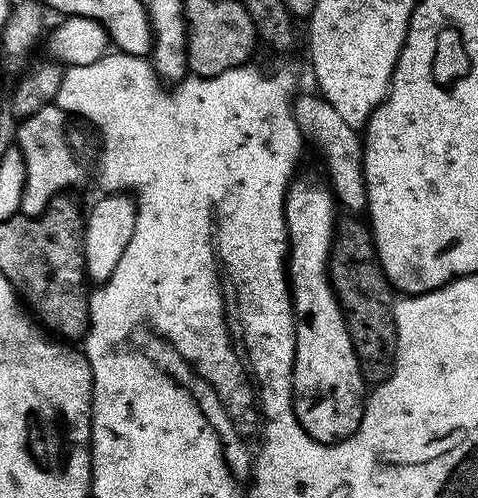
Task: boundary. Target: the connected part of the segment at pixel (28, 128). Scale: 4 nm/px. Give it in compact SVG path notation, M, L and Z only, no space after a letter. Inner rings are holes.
M54 105L33 113L18 124L17 146L25 157L25 193L21 197L20 212L38 217L55 196L66 192L79 179L79 163L67 144L63 126L69 122L61 108Z

